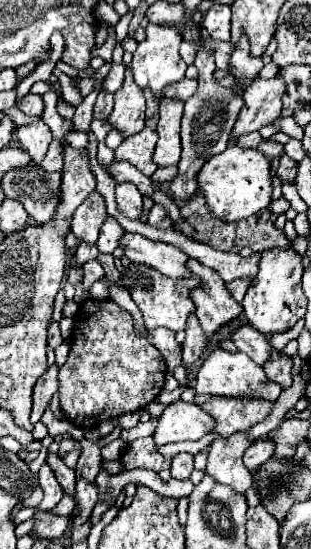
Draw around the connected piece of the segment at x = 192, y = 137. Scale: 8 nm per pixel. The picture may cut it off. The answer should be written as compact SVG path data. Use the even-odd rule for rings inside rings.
M200 42L198 52L196 52L196 62L194 66L198 68L198 90L186 100L184 104L184 116L182 116L182 156L178 162L178 178L172 180L170 190L172 196L180 202L190 200L196 190L198 190L198 182L196 176L200 172L200 168L216 154L224 152L228 148L228 140L230 140L230 130L240 114L240 110L244 108L244 100L242 96L234 96L230 88L224 88L216 78L214 78L214 54L210 48L206 48L204 42Z

